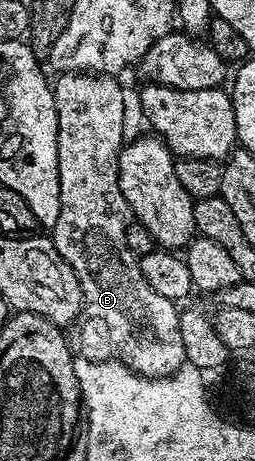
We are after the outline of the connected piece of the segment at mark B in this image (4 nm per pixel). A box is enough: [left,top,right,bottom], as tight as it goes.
[53,72,187,377]

